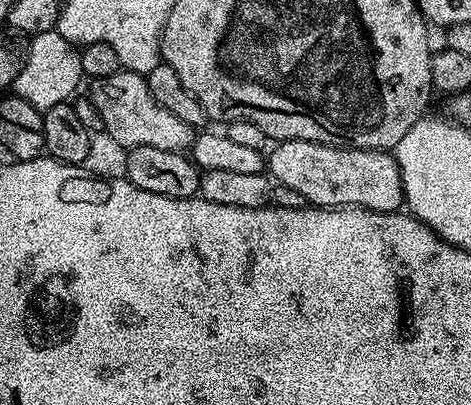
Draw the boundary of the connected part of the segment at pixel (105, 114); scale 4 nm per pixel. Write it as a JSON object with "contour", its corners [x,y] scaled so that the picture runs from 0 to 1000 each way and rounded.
{"contour":[[[263,168],[246,173],[236,188],[208,193],[195,205],[193,244],[208,269],[231,328],[268,365],[310,360],[312,365],[355,365],[357,370],[399,373],[414,338],[412,314],[389,306],[380,286],[355,277],[346,257],[321,237],[306,183],[289,183]]]}

